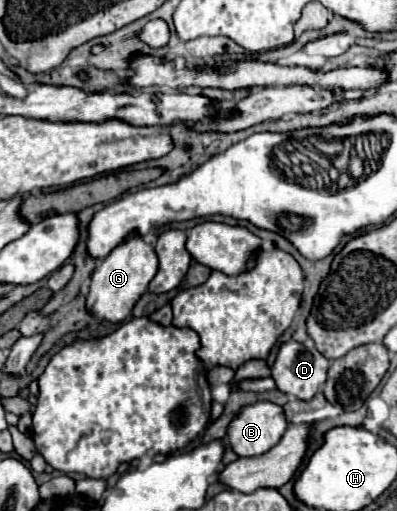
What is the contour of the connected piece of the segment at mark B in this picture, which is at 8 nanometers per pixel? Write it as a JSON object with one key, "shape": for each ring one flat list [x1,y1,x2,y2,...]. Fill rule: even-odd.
{"shape":[[256,402,244,406,228,426,228,444,238,456,260,456,274,448,288,422,284,410,274,402]]}

